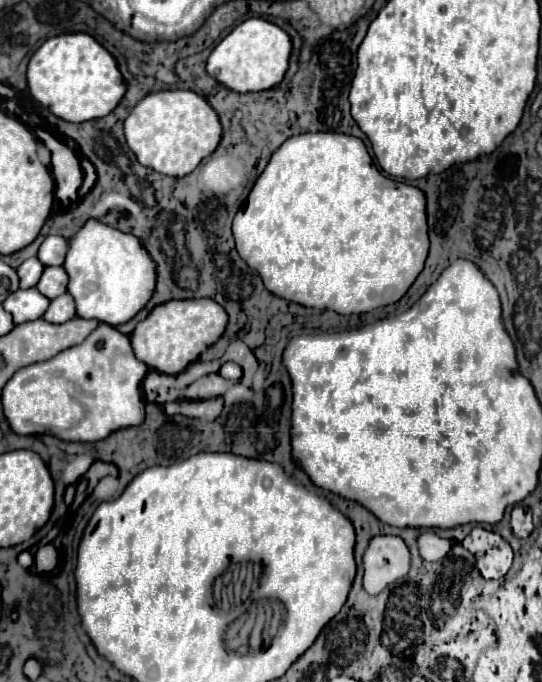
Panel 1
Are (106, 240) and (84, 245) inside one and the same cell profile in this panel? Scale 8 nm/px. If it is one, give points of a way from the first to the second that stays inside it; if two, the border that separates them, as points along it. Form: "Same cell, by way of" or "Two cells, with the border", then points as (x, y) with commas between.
Same cell, by way of (97, 236)

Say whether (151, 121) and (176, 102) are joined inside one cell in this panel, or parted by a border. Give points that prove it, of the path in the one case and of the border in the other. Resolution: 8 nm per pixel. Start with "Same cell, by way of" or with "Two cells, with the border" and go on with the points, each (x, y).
Same cell, by way of (164, 109)

